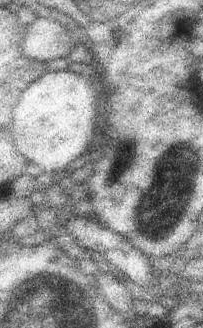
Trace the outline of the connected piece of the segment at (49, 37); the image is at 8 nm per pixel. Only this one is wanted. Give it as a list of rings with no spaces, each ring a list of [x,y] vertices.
[[[56,16],[39,17],[27,29],[25,41],[23,41],[23,55],[43,62],[58,57],[68,58],[73,52],[73,45],[80,42],[79,35],[69,33]]]

